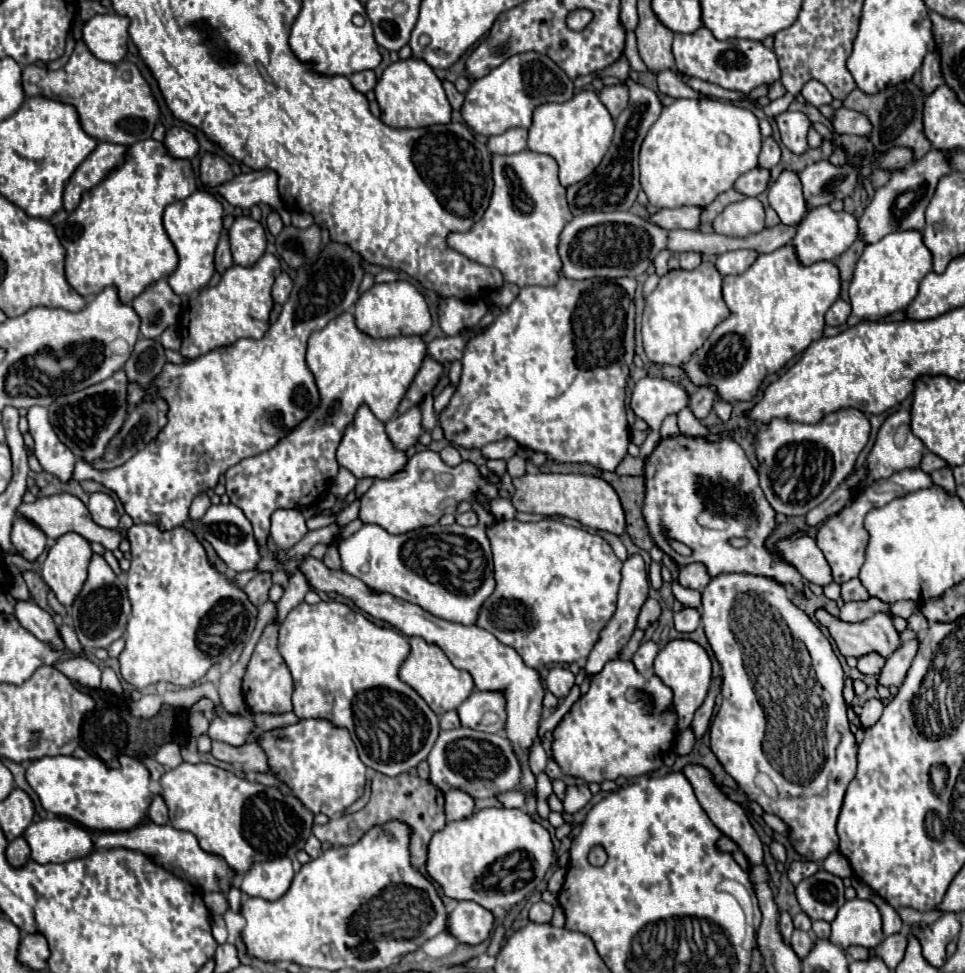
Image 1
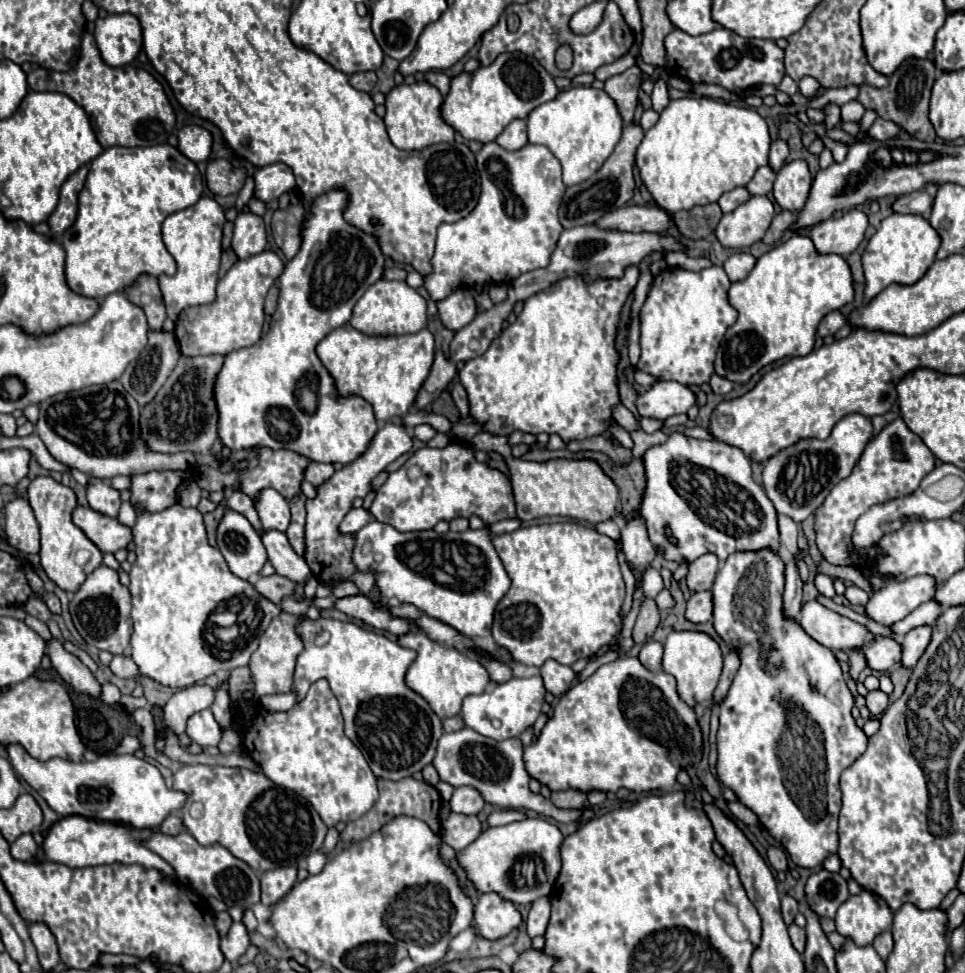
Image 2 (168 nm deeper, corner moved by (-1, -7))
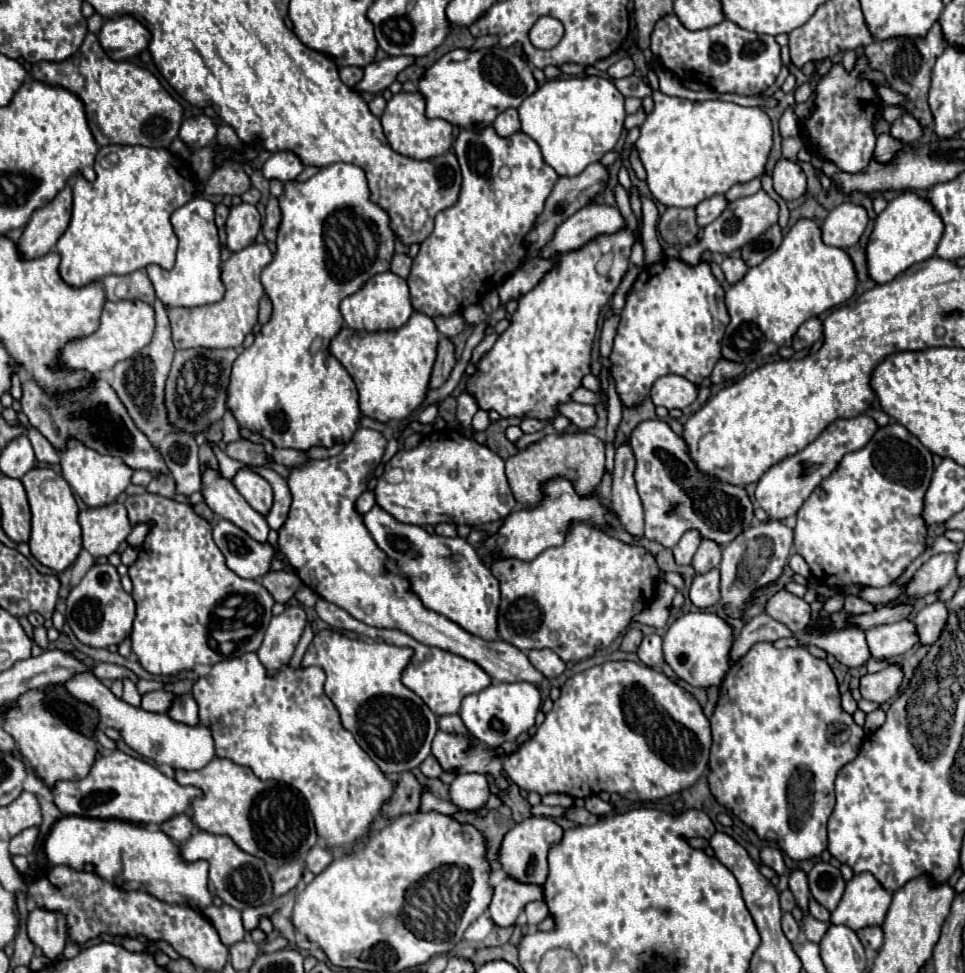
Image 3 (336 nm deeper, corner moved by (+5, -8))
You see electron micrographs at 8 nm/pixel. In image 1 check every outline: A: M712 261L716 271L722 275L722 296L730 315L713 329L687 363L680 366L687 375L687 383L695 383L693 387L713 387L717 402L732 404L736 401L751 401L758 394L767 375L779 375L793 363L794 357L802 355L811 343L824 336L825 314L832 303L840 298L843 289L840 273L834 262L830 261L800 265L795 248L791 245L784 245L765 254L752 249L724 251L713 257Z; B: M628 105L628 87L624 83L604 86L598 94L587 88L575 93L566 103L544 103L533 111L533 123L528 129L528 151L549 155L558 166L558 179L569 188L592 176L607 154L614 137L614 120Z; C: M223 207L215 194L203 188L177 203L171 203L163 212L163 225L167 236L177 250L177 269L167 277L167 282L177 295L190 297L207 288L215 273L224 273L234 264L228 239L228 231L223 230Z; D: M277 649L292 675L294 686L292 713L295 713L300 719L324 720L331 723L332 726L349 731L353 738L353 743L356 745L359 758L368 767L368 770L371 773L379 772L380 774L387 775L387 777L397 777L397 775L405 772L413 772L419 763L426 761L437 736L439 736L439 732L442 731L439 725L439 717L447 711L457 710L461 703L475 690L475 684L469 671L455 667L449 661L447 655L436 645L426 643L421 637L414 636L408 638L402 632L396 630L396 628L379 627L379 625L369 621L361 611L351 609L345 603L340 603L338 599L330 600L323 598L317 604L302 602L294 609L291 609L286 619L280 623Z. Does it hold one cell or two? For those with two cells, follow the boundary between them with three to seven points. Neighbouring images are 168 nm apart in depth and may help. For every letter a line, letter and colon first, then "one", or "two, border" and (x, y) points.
A: two, border (759, 253), (743, 272), (722, 276)
B: two, border (598, 94), (600, 102), (613, 120)
C: two, border (222, 229), (213, 256), (213, 266), (216, 272)
D: two, border (409, 638), (409, 652), (400, 664), (397, 675), (424, 700), (438, 717)

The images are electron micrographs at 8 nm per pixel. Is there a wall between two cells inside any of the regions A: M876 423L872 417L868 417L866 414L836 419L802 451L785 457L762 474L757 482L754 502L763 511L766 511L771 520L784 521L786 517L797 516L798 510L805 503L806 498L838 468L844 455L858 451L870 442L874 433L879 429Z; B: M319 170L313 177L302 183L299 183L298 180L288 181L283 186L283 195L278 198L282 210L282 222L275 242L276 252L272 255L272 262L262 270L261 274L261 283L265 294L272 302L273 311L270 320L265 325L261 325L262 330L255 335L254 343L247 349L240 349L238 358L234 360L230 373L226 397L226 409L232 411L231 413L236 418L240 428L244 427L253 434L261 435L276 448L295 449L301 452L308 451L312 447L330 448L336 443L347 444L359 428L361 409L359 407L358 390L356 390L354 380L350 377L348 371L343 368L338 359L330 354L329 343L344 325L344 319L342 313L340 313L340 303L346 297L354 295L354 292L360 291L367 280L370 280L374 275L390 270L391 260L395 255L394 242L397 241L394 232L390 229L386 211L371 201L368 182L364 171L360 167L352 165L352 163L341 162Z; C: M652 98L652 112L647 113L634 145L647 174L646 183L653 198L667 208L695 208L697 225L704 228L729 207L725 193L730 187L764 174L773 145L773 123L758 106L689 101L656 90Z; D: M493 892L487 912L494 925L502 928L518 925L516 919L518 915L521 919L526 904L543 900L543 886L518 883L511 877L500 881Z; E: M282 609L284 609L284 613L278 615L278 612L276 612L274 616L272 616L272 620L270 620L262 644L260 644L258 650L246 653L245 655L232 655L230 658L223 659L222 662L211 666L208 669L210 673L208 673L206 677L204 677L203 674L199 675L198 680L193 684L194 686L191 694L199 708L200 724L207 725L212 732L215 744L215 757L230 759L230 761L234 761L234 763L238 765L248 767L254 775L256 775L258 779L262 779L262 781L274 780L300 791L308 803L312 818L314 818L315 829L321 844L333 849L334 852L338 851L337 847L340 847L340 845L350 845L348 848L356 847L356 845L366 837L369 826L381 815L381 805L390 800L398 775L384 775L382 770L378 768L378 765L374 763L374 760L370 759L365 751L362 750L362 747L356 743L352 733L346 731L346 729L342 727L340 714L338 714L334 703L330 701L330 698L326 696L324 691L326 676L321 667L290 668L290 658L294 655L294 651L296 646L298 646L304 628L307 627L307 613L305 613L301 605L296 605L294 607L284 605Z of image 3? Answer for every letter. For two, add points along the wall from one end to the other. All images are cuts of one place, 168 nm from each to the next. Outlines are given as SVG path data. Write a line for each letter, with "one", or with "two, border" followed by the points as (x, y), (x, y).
A: one
B: one
C: two, border (724, 194), (713, 194), (708, 198), (704, 198), (695, 208)
D: one
E: two, border (255, 651), (255, 655), (268, 675), (273, 675), (285, 665), (288, 666)

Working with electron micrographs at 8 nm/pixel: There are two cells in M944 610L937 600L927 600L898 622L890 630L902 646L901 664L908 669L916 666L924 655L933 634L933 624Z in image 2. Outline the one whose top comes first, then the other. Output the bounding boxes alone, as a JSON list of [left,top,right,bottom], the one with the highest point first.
[[889,600,943,640],[898,626,933,669]]

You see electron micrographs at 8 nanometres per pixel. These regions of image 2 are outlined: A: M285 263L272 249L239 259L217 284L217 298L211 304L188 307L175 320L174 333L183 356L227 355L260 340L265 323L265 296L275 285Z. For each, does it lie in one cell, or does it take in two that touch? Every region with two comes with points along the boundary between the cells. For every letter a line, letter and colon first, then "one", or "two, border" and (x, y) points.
A: one

